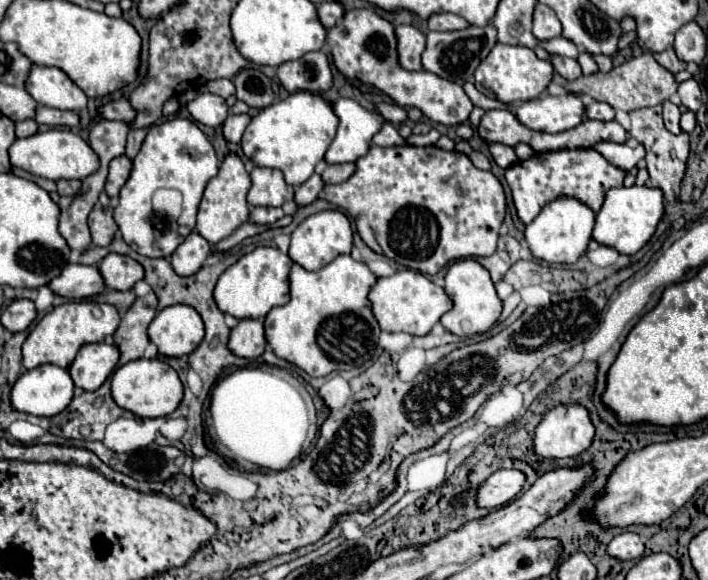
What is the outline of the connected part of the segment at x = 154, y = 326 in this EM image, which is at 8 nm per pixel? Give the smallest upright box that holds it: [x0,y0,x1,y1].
[149,305,203,357]

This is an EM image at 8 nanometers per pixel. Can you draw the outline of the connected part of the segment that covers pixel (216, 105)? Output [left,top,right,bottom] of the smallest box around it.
[187,93,227,127]

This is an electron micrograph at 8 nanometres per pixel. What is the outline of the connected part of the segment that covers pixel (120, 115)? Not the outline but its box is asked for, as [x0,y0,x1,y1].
[97,96,133,121]

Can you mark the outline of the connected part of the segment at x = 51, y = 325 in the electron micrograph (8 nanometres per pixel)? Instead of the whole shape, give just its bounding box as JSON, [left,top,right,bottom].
[23,299,121,369]

